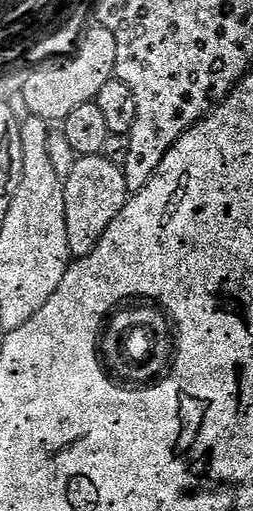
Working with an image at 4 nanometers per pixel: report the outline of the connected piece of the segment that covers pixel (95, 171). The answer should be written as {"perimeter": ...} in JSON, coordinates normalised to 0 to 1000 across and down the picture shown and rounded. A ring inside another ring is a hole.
{"perimeter":[[[419,305],[312,307],[285,327],[281,341],[261,341],[249,354],[249,403],[257,436],[273,452],[273,483],[285,505],[308,507],[352,499],[368,483],[415,460],[431,436],[502,403],[510,372],[482,329],[466,321],[419,315]]]}

